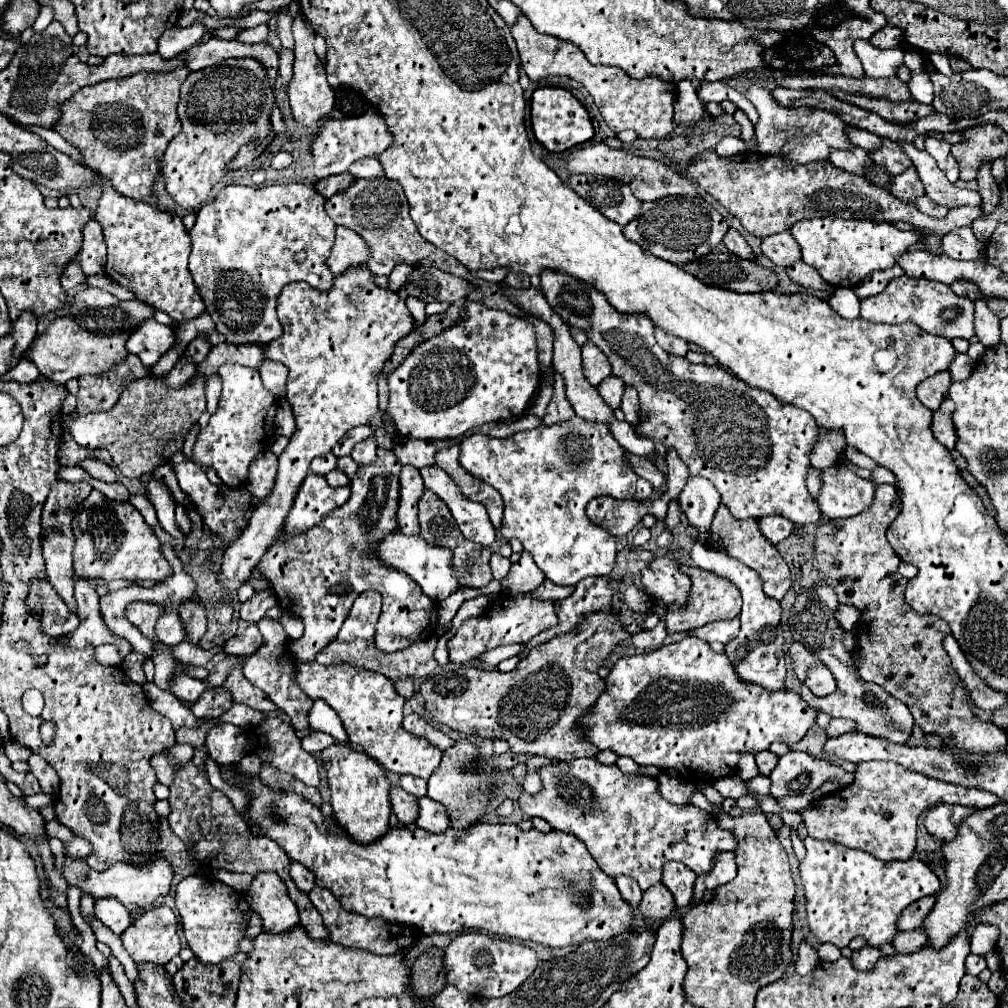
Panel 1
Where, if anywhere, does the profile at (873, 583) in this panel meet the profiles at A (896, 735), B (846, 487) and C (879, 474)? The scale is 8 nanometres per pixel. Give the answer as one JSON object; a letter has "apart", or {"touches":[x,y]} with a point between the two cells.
{"A":{"touches":[883,689]},"B":{"touches":[853,515]},"C":{"touches":[884,483]}}

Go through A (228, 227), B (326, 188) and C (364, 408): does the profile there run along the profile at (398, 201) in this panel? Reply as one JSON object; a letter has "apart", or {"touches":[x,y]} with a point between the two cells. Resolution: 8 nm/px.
{"A":{"touches":[327,213]},"B":{"touches":[342,191]},"C":{"touches":[370,269]}}

